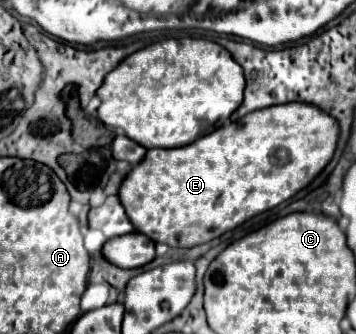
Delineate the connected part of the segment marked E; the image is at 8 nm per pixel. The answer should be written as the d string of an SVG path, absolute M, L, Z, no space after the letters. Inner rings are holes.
M306 102L268 106L266 110L254 110L254 114L246 114L246 118L216 128L214 132L198 138L188 146L170 150L148 150L144 160L136 164L122 182L118 196L136 232L142 232L154 242L164 242L174 248L192 248L210 242L228 230L234 230L256 214L272 210L280 202L292 198L296 192L306 188L332 160L338 138L338 120L330 118L330 114L322 114L318 106L306 106ZM140 194L146 194L146 198L142 200ZM148 194L154 194L154 204L150 202Z

